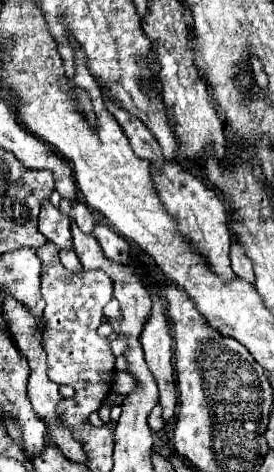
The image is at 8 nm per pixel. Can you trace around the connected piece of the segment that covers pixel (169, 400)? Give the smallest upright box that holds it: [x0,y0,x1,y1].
[142,293,176,421]

